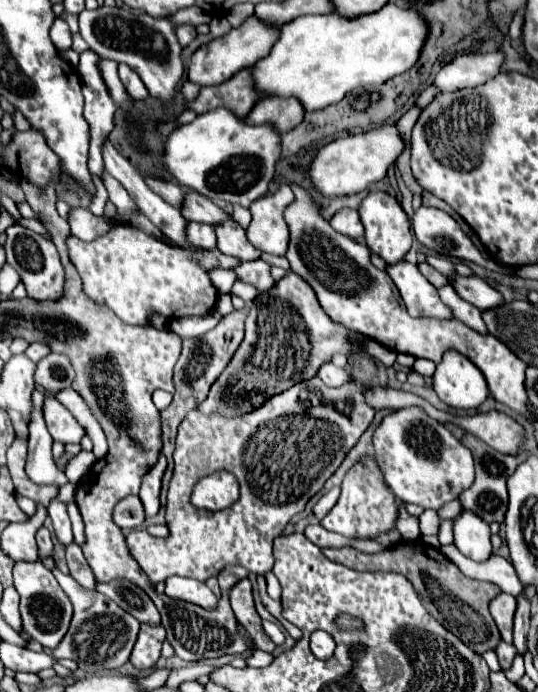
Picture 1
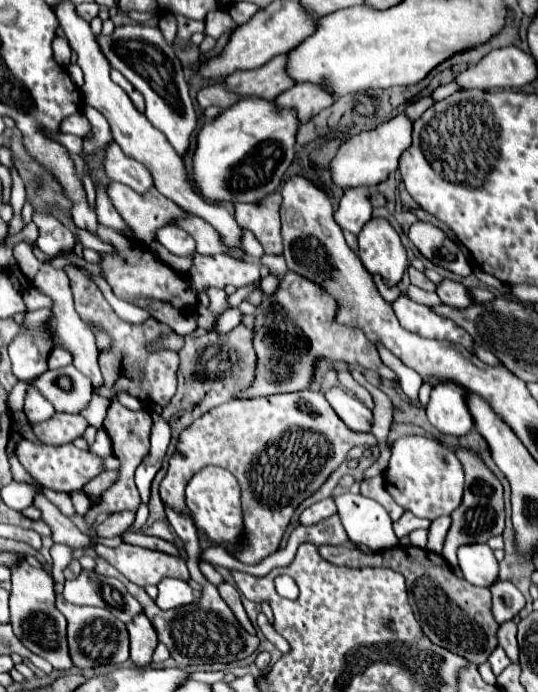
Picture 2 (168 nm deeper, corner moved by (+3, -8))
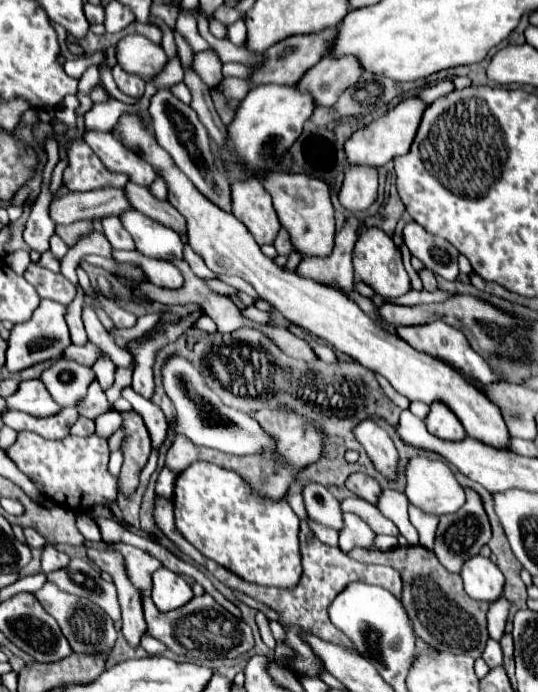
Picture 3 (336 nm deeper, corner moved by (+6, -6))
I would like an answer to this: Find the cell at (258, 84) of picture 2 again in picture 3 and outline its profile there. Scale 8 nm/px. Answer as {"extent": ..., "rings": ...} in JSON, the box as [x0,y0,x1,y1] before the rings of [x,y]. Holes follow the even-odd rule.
{"extent":[253,29,337,85],"rings":[[[323,29],[319,33],[309,33],[309,35],[291,35],[275,45],[271,45],[267,51],[265,51],[265,63],[261,69],[253,69],[253,83],[259,85],[259,83],[277,83],[277,85],[293,85],[297,83],[305,71],[309,71],[315,63],[319,63],[319,59],[323,59],[329,49],[331,49],[331,43],[335,39],[337,31],[335,29]]]}

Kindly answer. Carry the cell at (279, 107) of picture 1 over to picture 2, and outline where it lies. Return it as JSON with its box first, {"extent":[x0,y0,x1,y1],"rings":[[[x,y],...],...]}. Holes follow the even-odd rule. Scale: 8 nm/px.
{"extent":[274,83,334,123],"rings":[[[306,83],[306,85],[290,87],[288,91],[280,93],[274,99],[274,103],[278,109],[294,109],[298,115],[298,121],[306,123],[316,113],[330,107],[334,103],[334,99],[328,97],[328,93],[324,93],[322,89],[316,89],[316,85]]]}

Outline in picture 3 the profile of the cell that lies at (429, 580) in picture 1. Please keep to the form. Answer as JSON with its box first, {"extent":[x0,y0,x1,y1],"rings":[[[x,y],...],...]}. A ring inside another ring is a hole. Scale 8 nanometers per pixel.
{"extent":[349,545,489,659],"rings":[[[421,545],[395,547],[385,553],[355,547],[349,553],[349,557],[359,563],[389,565],[395,571],[399,571],[403,581],[403,595],[405,595],[405,601],[401,603],[409,611],[415,633],[429,647],[437,651],[449,651],[449,653],[467,653],[473,659],[481,657],[481,651],[485,649],[485,643],[489,639],[487,623],[485,623],[485,613],[489,609],[489,603],[473,603],[473,599],[465,595],[461,577],[449,575],[449,571],[445,571],[445,567],[437,563],[437,557],[433,555],[433,551]]]}

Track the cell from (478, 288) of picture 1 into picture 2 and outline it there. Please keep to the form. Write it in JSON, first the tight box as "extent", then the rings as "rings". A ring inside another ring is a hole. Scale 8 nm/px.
{"extent":[436,279,476,309],"rings":[[[448,279],[442,281],[442,283],[438,285],[436,293],[440,295],[442,303],[446,303],[446,305],[450,305],[450,307],[456,307],[456,309],[464,309],[464,307],[476,303],[476,301],[472,299],[472,295],[470,295],[470,289],[464,287],[462,283],[456,283],[456,281],[448,281]]]}

